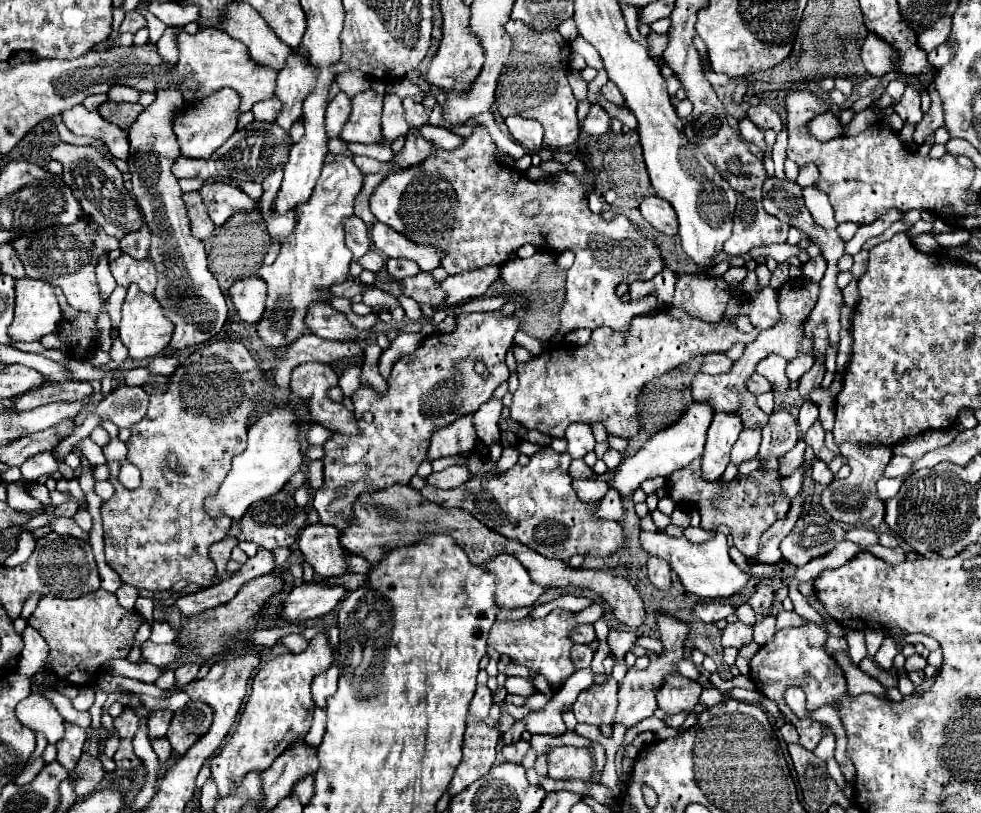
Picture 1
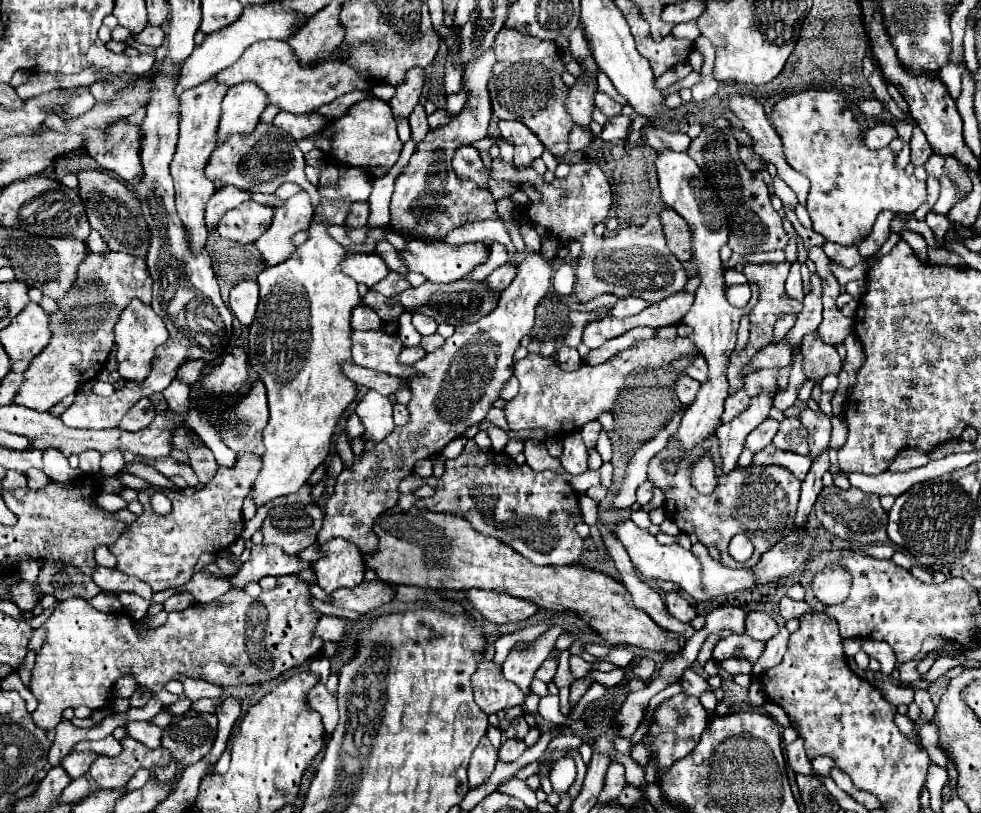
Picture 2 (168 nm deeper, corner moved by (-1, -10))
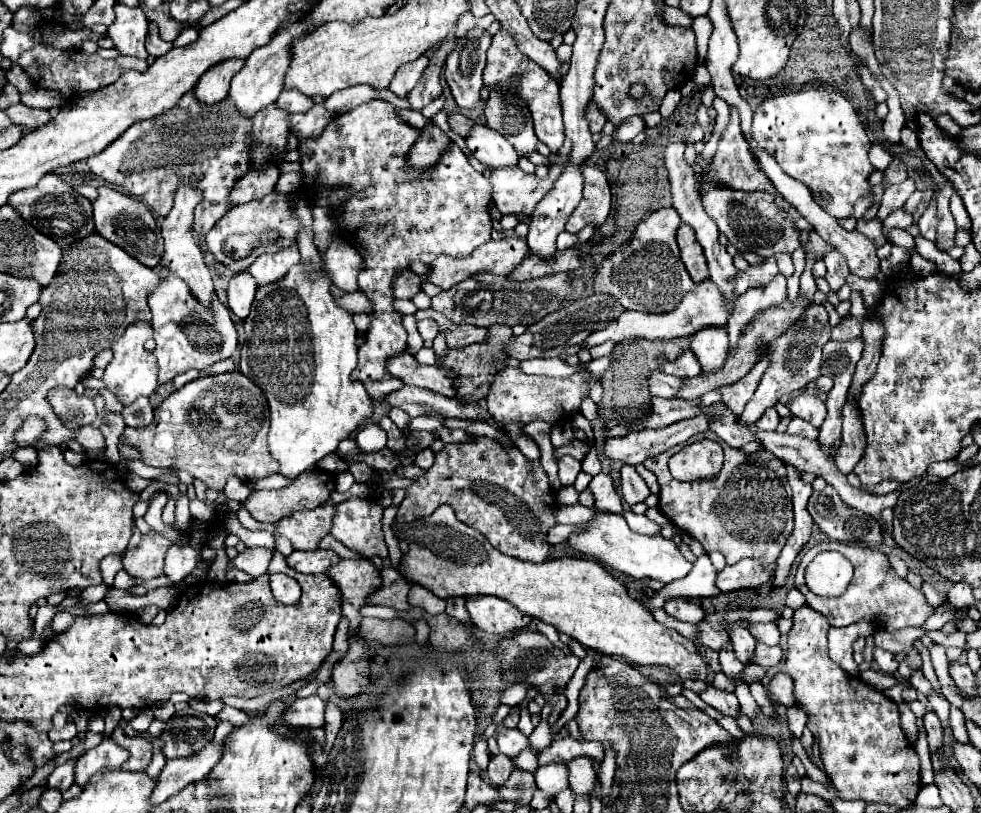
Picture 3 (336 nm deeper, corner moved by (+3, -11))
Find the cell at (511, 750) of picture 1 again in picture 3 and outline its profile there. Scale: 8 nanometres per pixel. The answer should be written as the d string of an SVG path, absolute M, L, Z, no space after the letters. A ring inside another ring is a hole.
M499 727L497 743L501 753L507 757L515 757L517 753L529 747L529 739L519 729L509 729L509 727Z

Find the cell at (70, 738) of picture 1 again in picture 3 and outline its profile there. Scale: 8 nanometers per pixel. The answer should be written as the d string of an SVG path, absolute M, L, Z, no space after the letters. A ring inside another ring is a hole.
M103 739L95 749L85 751L79 759L77 759L77 767L75 767L75 783L79 787L87 785L87 781L101 771L103 767L115 769L121 767L125 761L129 759L129 751L125 751L123 747L119 747L115 741L111 739Z

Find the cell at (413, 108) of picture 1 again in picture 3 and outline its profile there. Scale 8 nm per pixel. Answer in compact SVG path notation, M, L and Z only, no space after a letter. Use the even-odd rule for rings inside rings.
M459 113L449 115L449 125L451 125L451 129L453 129L455 133L459 133L461 137L469 135L469 127L473 127L471 119L469 119L469 117L465 117L465 115L459 115Z

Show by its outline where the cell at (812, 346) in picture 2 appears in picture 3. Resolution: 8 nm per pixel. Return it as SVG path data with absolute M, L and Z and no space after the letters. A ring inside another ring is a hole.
M811 303L805 311L805 323L799 331L795 331L795 327L791 327L789 331L785 331L785 335L781 335L781 339L773 339L773 343L769 343L769 357L771 357L769 367L763 373L763 377L759 381L759 389L755 391L753 399L747 403L743 415L739 417L739 425L753 425L769 407L773 407L779 401L779 397L803 391L809 381L817 379L821 375L821 371L819 371L821 349L829 339L831 339L829 315L823 305Z

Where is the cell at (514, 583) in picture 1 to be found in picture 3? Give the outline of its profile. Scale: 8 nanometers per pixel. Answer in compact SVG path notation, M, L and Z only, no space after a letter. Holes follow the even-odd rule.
M497 597L467 599L467 613L473 627L497 635L529 627L533 621L533 617L517 611L517 607L513 607L509 601Z

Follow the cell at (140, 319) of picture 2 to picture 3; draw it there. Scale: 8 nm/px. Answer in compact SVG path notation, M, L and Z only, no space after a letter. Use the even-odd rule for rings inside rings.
M131 323L125 333L119 337L119 341L111 347L113 349L113 359L111 363L105 367L105 375L103 375L103 383L105 387L123 403L123 405L131 405L137 397L149 397L155 389L157 389L157 361L155 355L147 353L143 343L147 339L153 337L153 329L149 323Z

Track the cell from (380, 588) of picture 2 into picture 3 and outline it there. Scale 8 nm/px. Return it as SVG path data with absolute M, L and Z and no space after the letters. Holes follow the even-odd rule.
M393 567L381 571L383 585L369 597L369 605L387 605L397 611L409 611L407 595L411 589L411 583Z

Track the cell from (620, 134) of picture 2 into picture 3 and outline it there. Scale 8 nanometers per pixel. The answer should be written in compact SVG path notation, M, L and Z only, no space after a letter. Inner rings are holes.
M629 117L625 119L617 131L615 131L615 139L617 141L631 141L635 135L639 135L645 129L645 121L641 117Z

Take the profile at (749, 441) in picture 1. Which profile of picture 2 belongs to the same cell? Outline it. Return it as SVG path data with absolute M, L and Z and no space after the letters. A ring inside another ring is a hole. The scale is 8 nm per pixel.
M771 418L763 420L763 422L747 436L745 448L751 450L753 454L755 454L755 452L761 452L765 446L771 444L773 436L777 434L777 430L779 430L779 422L777 422L777 420L771 420Z

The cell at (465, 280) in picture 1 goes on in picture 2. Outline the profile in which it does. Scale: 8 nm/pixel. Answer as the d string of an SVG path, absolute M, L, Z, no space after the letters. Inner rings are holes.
M503 264L503 266L499 266L497 270L493 270L489 276L487 276L487 286L493 290L493 292L503 292L509 284L511 284L511 280L515 278L515 274L517 274L517 266L513 266L513 264Z

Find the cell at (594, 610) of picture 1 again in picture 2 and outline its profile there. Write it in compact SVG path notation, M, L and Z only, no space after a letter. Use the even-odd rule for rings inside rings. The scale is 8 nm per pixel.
M551 626L545 634L541 634L533 646L527 652L521 652L517 646L513 646L511 654L507 656L505 664L503 664L503 676L515 684L519 684L523 688L525 694L529 694L529 684L535 676L535 672L539 670L539 666L545 662L545 658L549 656L555 640L559 638L559 634L563 632L563 628Z

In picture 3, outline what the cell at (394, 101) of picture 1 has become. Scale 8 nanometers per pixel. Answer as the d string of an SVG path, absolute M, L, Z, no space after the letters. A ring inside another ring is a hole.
M421 55L421 57L415 59L413 63L405 63L405 67L399 67L397 73L395 73L395 79L393 79L391 85L389 85L389 89L391 89L395 95L405 97L405 95L419 83L421 73L423 73L423 69L427 67L427 63L429 63L427 55Z

